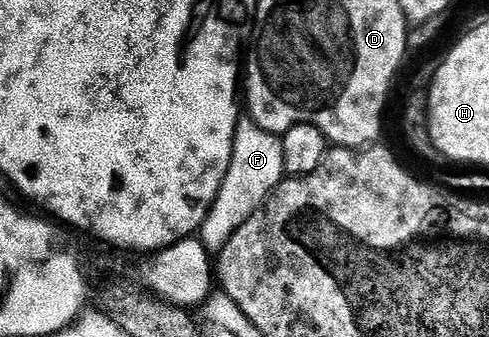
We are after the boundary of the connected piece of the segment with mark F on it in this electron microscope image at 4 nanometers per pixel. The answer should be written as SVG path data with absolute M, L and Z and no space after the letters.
M250 117L240 118L233 141L233 157L225 173L225 181L221 181L221 189L201 228L203 246L208 252L222 251L235 230L245 225L245 221L253 217L255 210L267 202L267 196L272 195L276 187L283 182L285 172L282 138L261 129L261 125L257 125Z

